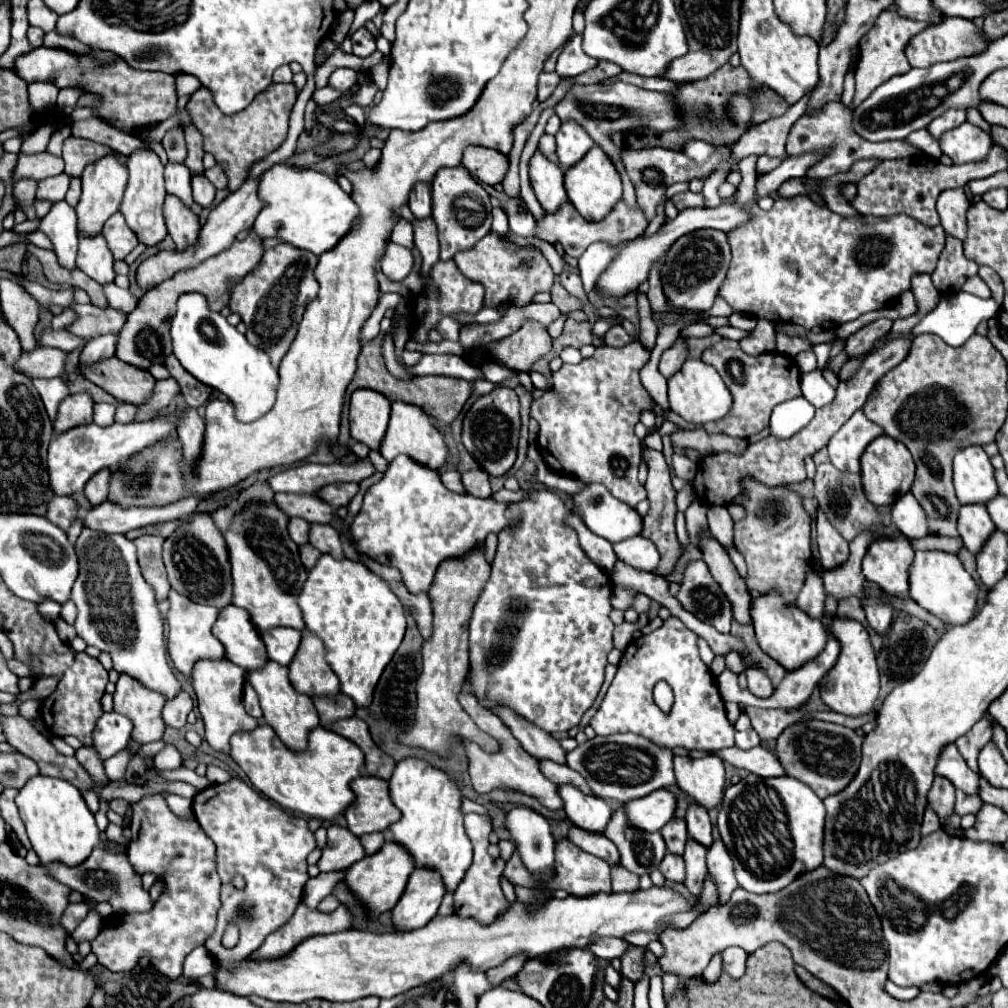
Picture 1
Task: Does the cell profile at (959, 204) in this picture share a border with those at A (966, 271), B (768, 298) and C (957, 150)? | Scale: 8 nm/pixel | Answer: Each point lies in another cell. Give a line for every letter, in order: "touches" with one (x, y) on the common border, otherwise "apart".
A: touches (955, 237)
B: touches (943, 229)
C: apart

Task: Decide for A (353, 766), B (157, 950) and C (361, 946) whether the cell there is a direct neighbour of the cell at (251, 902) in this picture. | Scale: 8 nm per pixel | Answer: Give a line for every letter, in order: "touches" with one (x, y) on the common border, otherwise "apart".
A: touches (277, 803)
B: touches (212, 841)
C: touches (231, 963)

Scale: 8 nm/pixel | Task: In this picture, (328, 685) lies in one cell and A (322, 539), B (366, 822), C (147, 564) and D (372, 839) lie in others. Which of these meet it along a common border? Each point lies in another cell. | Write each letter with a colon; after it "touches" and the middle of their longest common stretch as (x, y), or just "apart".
A: apart
B: apart
C: apart
D: apart

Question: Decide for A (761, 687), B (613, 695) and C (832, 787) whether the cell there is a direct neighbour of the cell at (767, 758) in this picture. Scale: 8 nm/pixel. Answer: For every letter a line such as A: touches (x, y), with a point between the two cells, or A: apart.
A: apart
B: touches (722, 748)
C: touches (780, 762)

